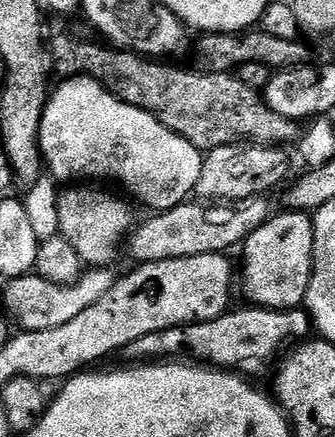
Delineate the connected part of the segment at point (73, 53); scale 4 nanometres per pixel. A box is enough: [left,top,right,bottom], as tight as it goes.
[52,36,300,154]

